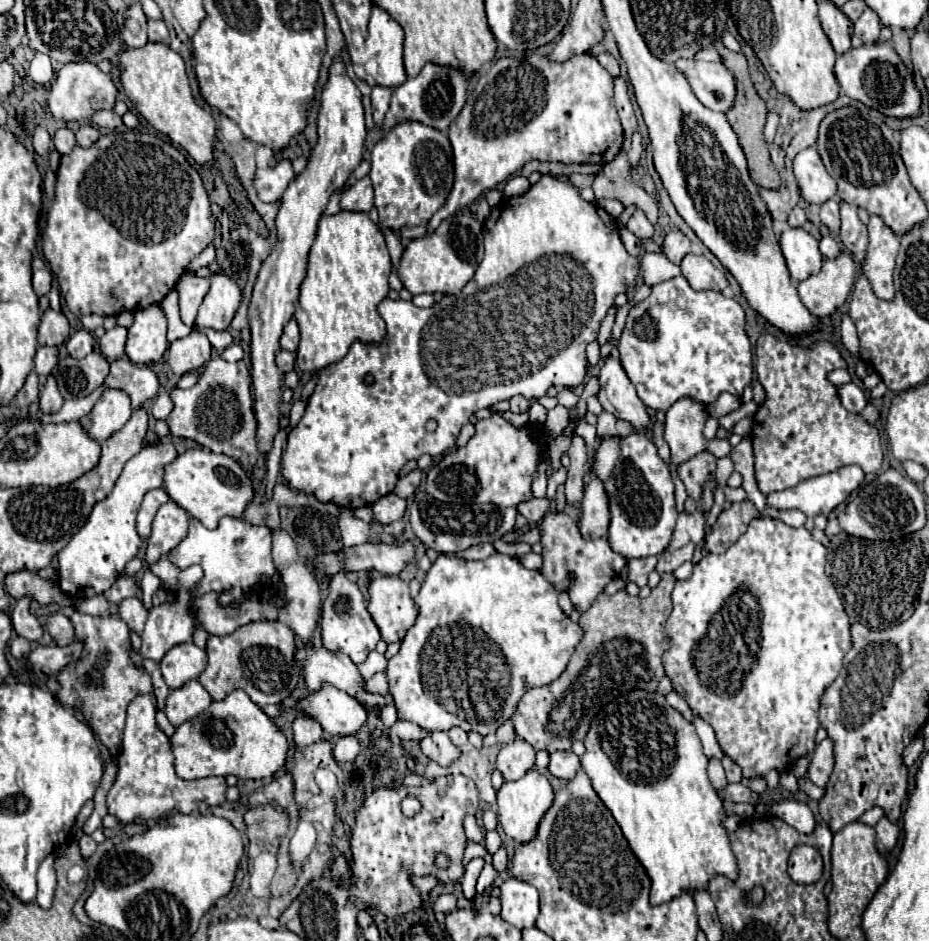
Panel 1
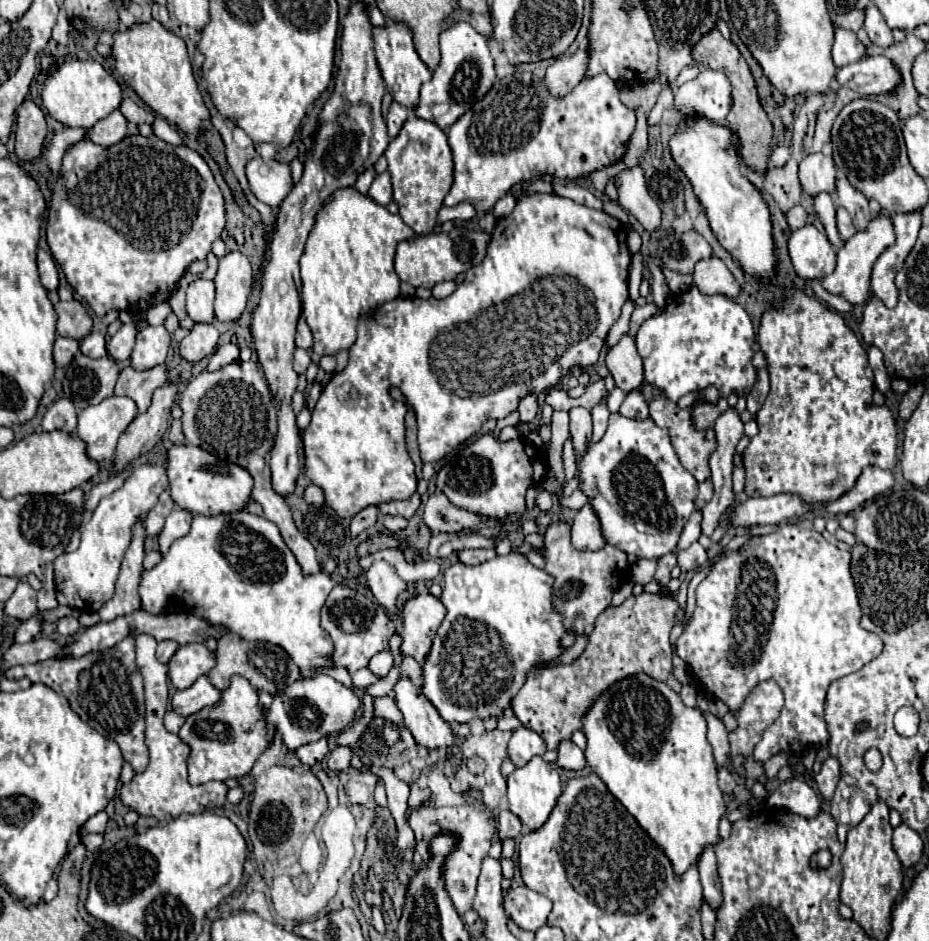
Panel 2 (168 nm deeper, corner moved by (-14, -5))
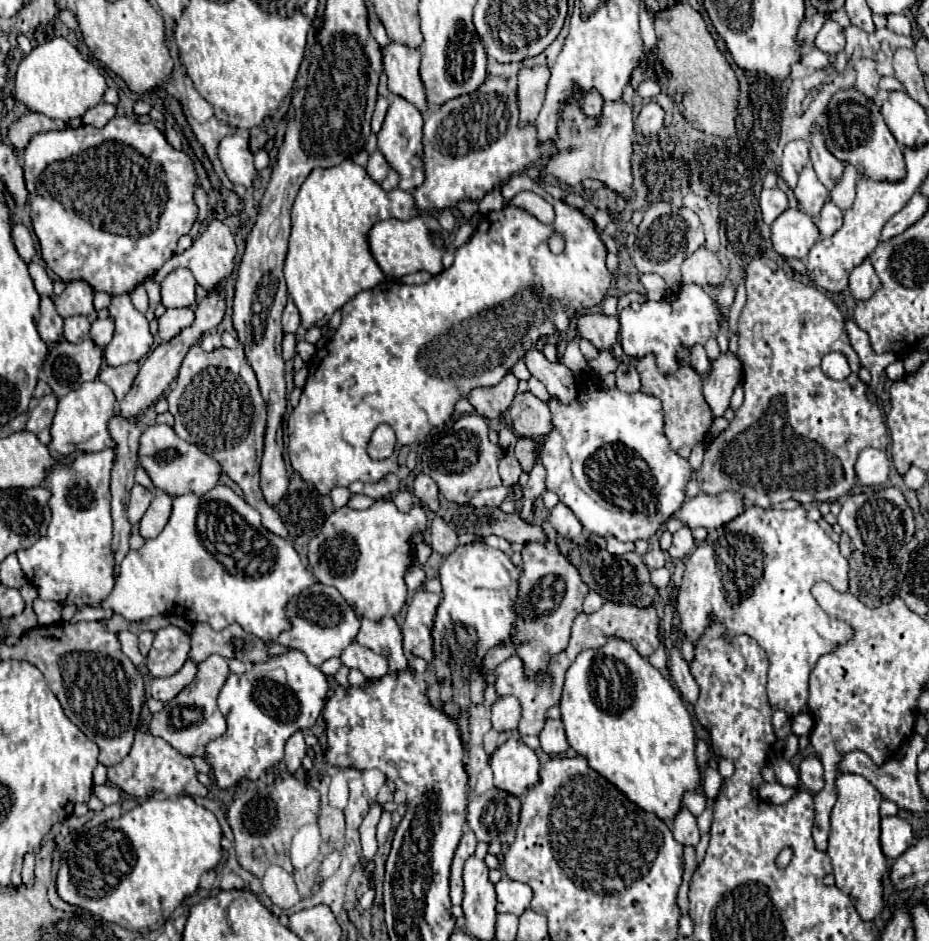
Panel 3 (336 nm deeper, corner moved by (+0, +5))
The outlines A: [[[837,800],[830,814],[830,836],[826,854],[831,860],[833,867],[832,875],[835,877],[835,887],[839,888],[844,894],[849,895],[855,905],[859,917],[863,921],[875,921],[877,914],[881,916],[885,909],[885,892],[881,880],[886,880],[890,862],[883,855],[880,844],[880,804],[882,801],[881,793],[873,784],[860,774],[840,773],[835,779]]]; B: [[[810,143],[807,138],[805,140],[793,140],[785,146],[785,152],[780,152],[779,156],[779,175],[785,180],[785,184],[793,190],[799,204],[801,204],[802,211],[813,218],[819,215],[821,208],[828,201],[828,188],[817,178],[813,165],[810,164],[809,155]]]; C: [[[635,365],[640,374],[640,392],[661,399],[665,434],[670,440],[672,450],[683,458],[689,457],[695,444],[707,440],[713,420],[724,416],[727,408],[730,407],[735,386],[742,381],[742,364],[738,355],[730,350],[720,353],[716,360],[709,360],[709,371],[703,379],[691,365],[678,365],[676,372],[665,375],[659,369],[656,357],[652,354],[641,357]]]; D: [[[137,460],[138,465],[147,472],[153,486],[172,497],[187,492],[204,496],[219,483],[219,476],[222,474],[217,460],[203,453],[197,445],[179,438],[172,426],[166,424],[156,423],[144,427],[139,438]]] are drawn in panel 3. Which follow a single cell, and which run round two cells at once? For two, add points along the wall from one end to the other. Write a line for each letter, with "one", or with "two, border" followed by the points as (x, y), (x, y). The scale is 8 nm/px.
A: one
B: two, border (809, 163), (798, 174), (797, 183), (793, 190)
C: two, border (702, 379), (701, 391), (714, 418)
D: one

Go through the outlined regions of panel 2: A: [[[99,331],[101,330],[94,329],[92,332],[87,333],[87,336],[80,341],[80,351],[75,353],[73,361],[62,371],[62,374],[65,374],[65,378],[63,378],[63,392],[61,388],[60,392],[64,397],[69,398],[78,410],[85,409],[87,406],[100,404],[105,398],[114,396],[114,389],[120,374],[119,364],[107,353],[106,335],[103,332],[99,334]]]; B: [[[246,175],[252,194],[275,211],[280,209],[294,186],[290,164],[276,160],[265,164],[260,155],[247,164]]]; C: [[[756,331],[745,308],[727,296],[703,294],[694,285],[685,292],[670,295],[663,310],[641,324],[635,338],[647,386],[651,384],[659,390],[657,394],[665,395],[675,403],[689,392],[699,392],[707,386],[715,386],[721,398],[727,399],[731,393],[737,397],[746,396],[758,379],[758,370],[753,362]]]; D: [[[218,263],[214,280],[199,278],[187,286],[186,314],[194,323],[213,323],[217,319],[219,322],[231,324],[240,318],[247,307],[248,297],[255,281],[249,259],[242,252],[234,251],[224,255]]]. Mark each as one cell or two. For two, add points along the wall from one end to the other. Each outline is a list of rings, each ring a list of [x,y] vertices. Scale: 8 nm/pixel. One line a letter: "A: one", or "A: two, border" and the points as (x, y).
A: two, border (80, 350), (89, 357), (108, 356)
B: one
C: one
D: two, border (214, 280), (215, 298), (213, 300), (213, 315), (216, 318)

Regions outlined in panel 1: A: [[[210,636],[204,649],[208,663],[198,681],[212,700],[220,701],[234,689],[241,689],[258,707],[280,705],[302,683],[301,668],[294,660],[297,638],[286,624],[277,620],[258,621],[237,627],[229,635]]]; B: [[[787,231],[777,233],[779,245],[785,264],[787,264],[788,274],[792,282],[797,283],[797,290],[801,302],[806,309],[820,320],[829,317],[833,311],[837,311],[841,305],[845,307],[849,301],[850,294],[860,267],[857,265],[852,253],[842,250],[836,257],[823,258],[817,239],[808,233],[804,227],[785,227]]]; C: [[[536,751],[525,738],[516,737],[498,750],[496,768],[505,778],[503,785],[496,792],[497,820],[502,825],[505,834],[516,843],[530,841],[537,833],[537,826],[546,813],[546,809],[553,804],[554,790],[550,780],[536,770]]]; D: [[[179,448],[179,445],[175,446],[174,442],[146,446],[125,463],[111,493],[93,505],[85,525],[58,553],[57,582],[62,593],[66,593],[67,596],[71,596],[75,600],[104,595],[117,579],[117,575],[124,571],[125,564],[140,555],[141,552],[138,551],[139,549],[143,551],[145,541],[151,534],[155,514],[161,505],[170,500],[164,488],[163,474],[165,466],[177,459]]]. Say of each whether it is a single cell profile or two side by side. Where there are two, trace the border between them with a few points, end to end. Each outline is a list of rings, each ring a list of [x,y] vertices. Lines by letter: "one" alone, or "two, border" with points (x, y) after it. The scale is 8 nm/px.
A: one
B: two, border (824, 258), (821, 268), (816, 273), (805, 277), (797, 283)
C: two, border (535, 768), (529, 768), (514, 780), (505, 780)
D: two, border (163, 488), (149, 490), (137, 509), (135, 528), (144, 541)

